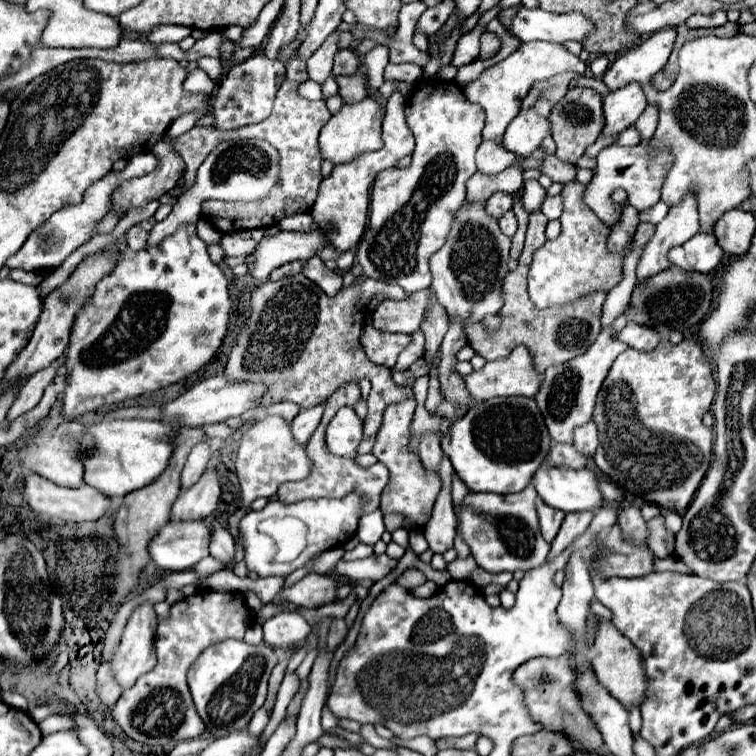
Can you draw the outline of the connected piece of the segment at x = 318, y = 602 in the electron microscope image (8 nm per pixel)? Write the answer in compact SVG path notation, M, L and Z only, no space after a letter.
M309 573L295 585L281 589L281 593L275 597L275 601L293 603L293 605L305 607L305 609L317 609L325 603L335 601L335 597L337 597L335 589L337 589L337 585L329 575Z

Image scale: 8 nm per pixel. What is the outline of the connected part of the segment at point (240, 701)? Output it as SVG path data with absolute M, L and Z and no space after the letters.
M225 639L207 647L187 673L187 683L197 707L197 713L217 737L227 735L231 729L247 727L251 715L265 703L267 681L279 655L267 645L249 645L245 641Z

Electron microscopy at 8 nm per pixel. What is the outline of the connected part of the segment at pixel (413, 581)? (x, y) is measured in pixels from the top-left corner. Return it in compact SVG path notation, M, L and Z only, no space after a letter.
M407 569L407 571L397 579L397 583L403 585L403 587L407 587L407 589L415 589L415 587L423 585L425 581L427 581L427 577L425 577L419 569Z

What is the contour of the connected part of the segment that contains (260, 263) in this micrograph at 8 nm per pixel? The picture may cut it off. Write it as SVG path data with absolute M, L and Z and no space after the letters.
M313 229L311 233L279 231L277 235L263 237L259 241L255 251L249 255L253 257L253 261L247 263L247 273L263 283L269 279L271 271L281 267L283 263L289 263L295 259L309 259L323 245L325 241L319 229Z

